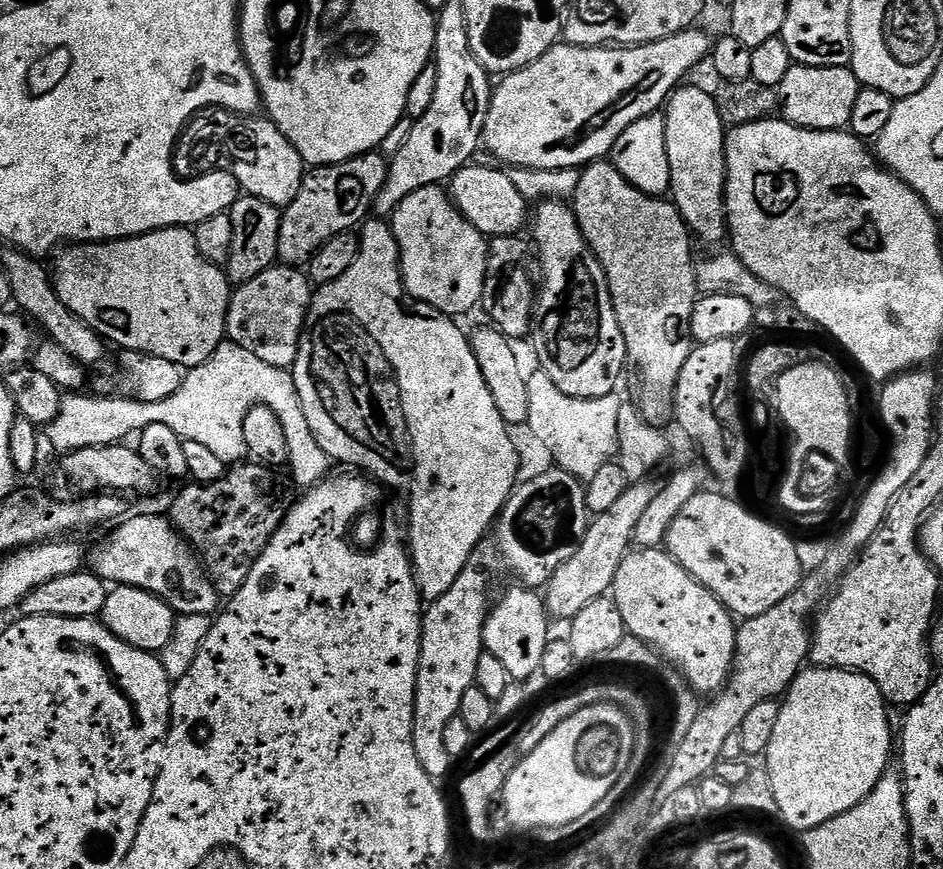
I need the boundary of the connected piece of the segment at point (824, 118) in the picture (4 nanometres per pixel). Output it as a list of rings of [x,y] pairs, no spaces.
[[[793,63],[779,86],[779,107],[783,119],[800,128],[813,128],[819,132],[835,132],[848,128],[850,114],[854,114],[854,101],[858,99],[861,82],[847,68],[819,68]]]

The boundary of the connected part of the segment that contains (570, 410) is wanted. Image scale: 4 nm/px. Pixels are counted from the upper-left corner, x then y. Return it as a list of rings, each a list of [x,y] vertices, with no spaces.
[[[538,371],[527,380],[527,390],[530,399],[530,414],[528,415],[527,429],[548,450],[556,460],[555,465],[564,472],[578,477],[581,482],[590,481],[598,474],[602,466],[611,463],[619,453],[618,422],[623,415],[624,398],[621,393],[615,392],[600,399],[574,399],[573,396],[562,393],[562,390],[551,382],[544,371]]]

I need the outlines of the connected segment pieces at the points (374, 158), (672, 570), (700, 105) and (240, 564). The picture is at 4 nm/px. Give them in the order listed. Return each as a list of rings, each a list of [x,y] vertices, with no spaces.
[[[373,150],[340,164],[313,167],[305,175],[298,198],[283,209],[280,217],[279,263],[284,266],[307,266],[316,251],[330,242],[330,238],[353,231],[357,227],[355,224],[359,225],[375,205],[376,196],[388,177],[388,165],[389,161],[379,151]]]
[[[658,547],[629,551],[618,566],[610,595],[622,614],[625,629],[675,664],[689,689],[697,694],[716,694],[727,684],[736,653],[737,621],[723,602],[709,588],[698,583],[667,550]]]
[[[685,83],[676,89],[666,101],[662,115],[666,122],[666,158],[670,158],[670,199],[682,218],[688,223],[688,230],[697,241],[704,244],[725,243],[728,231],[728,211],[724,205],[724,191],[728,181],[728,167],[724,153],[726,125],[718,114],[718,106],[711,91],[695,88]]]
[[[241,462],[229,467],[218,482],[189,483],[189,488],[182,489],[172,504],[170,519],[173,528],[191,544],[192,551],[199,556],[204,571],[208,573],[214,590],[221,598],[230,598],[238,594],[238,590],[242,590],[254,562],[258,562],[262,550],[266,550],[270,538],[276,533],[278,526],[284,523],[290,499],[284,493],[283,486],[276,481],[276,476],[277,473],[265,465]]]

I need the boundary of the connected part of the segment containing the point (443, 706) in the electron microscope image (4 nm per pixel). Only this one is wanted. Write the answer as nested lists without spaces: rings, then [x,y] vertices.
[[[469,566],[458,574],[454,586],[442,594],[442,598],[431,601],[424,612],[424,629],[420,639],[420,665],[418,666],[418,682],[416,683],[416,701],[414,702],[414,754],[418,754],[418,762],[422,762],[422,770],[430,774],[437,782],[443,781],[443,776],[451,770],[454,758],[446,754],[444,739],[446,725],[460,714],[462,694],[476,684],[476,671],[481,655],[486,652],[484,646],[484,623],[488,620],[490,600],[488,604],[488,576],[484,572],[475,572],[475,567]]]

